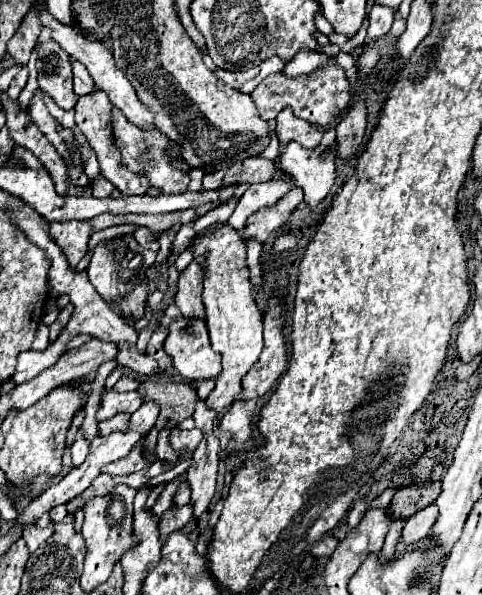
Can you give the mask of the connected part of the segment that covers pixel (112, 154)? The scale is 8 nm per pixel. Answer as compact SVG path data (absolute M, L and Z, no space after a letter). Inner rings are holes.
M94 89L94 93L80 97L78 105L76 105L76 125L82 129L82 133L88 137L90 147L94 149L98 163L100 163L100 173L114 183L114 187L122 193L122 195L146 195L150 191L150 181L146 181L146 177L140 177L138 173L130 173L130 169L126 169L122 165L122 159L118 157L118 147L114 145L114 137L112 137L112 129L110 129L110 117L112 117L112 105L106 97L104 91Z

